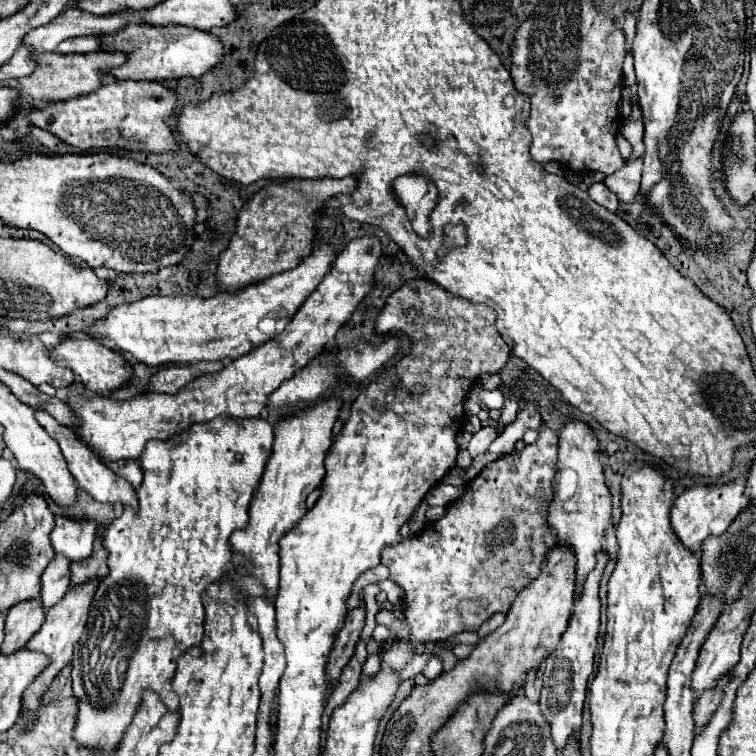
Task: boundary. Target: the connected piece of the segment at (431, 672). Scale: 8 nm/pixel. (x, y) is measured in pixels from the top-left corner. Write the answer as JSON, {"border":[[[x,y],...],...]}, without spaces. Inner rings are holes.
{"border":[[[432,657],[428,663],[426,663],[426,669],[424,669],[424,675],[432,681],[432,679],[436,679],[438,675],[442,673],[442,659],[440,657]]]}

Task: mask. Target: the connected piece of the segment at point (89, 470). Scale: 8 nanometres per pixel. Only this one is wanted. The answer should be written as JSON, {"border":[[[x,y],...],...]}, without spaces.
{"border":[[[36,411],[36,419],[38,419],[38,423],[48,431],[48,435],[58,441],[58,445],[60,445],[60,449],[62,449],[62,455],[64,455],[64,459],[66,459],[66,463],[68,463],[68,469],[70,469],[70,473],[74,475],[74,479],[76,479],[76,483],[78,483],[78,487],[80,487],[82,491],[86,491],[88,495],[92,495],[92,497],[94,497],[96,501],[100,501],[100,503],[110,503],[110,505],[120,503],[120,505],[124,505],[124,507],[130,507],[130,509],[138,511],[138,499],[136,499],[134,487],[132,487],[126,479],[122,479],[120,475],[116,475],[104,461],[96,459],[94,453],[72,433],[72,429],[60,425],[54,417],[50,417],[50,415],[44,413],[44,411]]]}

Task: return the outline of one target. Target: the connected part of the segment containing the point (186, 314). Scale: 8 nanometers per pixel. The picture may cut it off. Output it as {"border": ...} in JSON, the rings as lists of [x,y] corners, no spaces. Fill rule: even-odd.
{"border":[[[316,243],[312,253],[304,257],[296,269],[272,275],[262,283],[250,285],[234,293],[218,293],[210,299],[190,297],[190,295],[144,297],[140,301],[110,309],[106,317],[96,319],[88,327],[86,335],[98,343],[114,345],[120,351],[132,353],[140,363],[150,367],[166,365],[170,361],[196,363],[196,361],[236,359],[254,349],[256,345],[266,343],[290,323],[298,307],[306,301],[306,297],[318,287],[318,283],[330,271],[334,259],[336,253],[330,243]],[[262,319],[263,321],[268,319],[264,330],[258,326],[258,323],[262,323]]]}

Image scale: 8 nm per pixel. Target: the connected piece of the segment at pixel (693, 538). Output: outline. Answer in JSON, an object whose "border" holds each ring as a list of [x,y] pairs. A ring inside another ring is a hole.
{"border":[[[744,469],[744,473],[730,483],[722,483],[722,485],[702,485],[702,483],[698,483],[698,485],[690,487],[688,491],[684,491],[674,501],[670,521],[672,521],[672,527],[674,527],[676,535],[680,537],[680,541],[688,549],[698,551],[706,537],[724,533],[724,529],[734,521],[736,513],[740,513],[740,509],[750,505],[750,497],[744,495],[746,475],[748,475],[748,469]]]}

